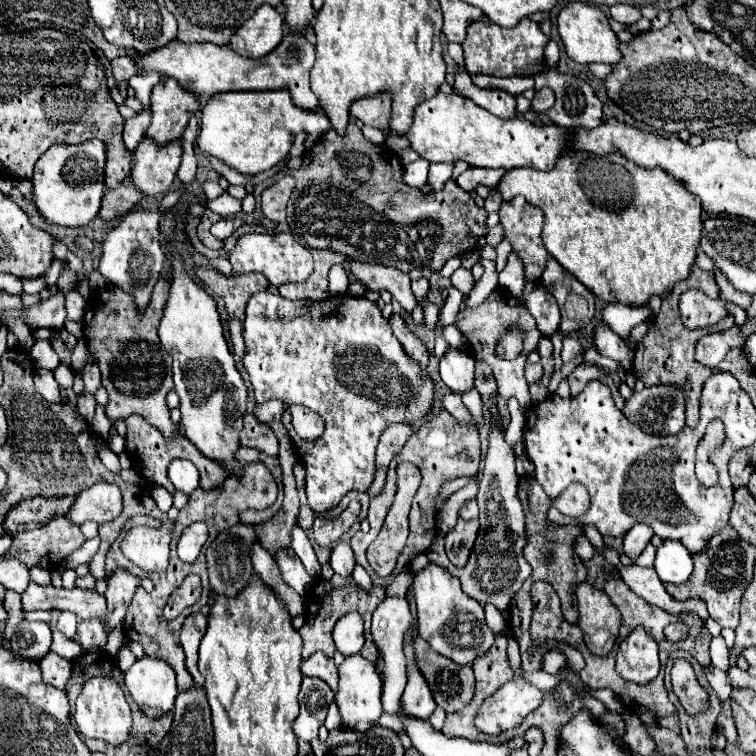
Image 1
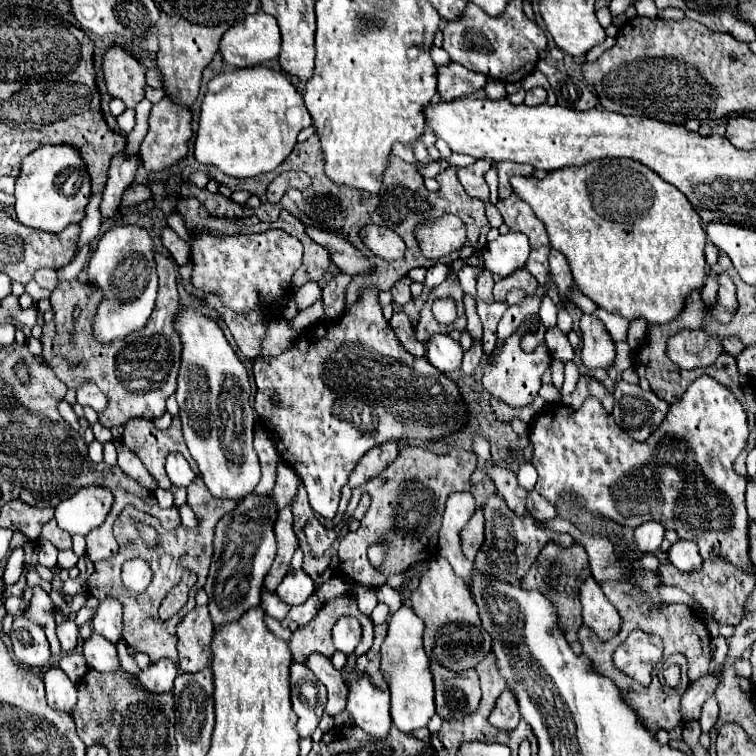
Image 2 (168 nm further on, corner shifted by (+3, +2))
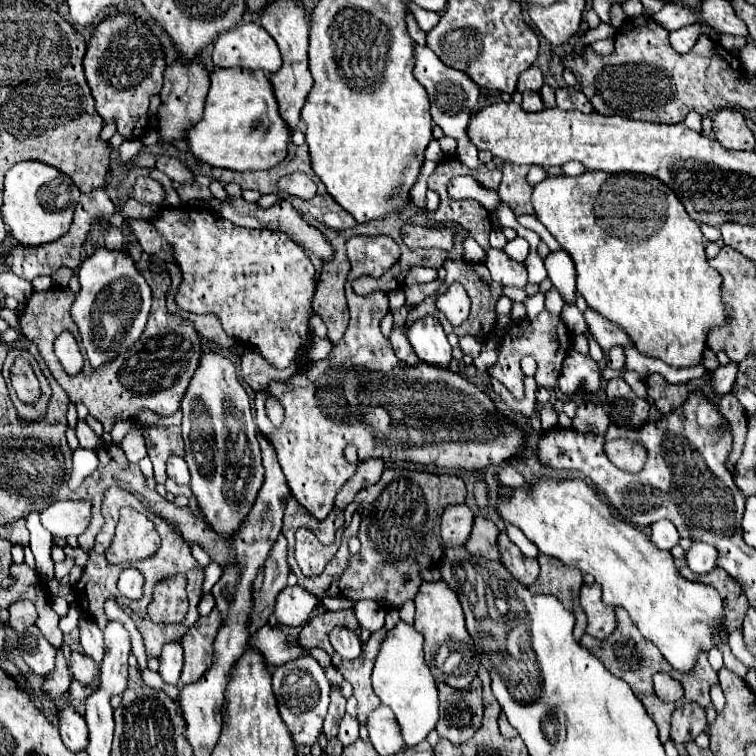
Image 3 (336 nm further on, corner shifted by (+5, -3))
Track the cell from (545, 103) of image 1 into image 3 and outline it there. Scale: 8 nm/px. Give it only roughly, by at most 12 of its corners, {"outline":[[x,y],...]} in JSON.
{"outline":[[524,91],[522,109],[536,113],[544,109],[542,97]]}

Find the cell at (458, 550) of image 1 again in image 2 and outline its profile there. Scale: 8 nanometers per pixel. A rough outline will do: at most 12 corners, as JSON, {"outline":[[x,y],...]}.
{"outline":[[476,508],[460,530],[464,556],[474,560],[484,542],[484,514]]}

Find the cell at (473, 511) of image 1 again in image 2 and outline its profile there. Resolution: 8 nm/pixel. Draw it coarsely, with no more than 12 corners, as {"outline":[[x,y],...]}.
{"outline":[[470,492],[452,494],[438,532],[438,554],[472,588],[474,564],[459,536],[476,510]]}

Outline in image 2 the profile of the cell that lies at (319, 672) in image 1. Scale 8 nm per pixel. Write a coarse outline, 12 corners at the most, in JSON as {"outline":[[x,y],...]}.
{"outline":[[310,654],[306,666],[328,690],[326,712],[346,706],[346,684],[330,658]]}

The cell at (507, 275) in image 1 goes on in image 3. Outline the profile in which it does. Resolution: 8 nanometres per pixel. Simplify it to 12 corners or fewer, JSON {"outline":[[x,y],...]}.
{"outline":[[522,237],[508,241],[504,253],[524,263],[528,257],[528,241]]}

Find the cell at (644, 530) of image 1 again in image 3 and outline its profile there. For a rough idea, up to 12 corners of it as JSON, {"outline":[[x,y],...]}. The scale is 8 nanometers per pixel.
{"outline":[[666,521],[652,525],[652,543],[658,549],[678,545],[676,527]]}

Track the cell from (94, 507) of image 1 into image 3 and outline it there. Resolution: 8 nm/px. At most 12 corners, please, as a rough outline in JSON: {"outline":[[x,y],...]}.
{"outline":[[54,501],[40,521],[54,537],[78,537],[90,503]]}

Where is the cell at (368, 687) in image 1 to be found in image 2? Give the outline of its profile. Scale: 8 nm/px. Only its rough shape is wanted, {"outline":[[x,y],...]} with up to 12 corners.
{"outline":[[350,654],[340,670],[346,712],[370,736],[390,730],[390,694],[356,670]]}

